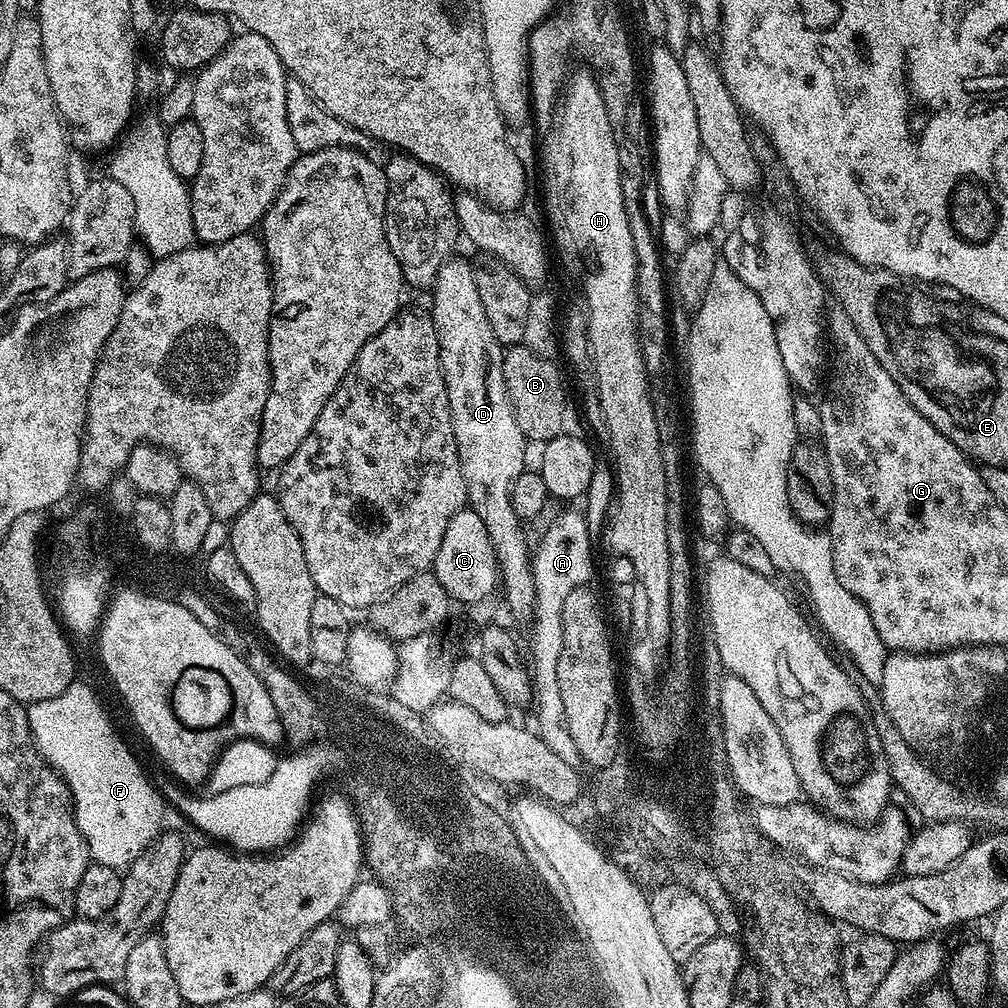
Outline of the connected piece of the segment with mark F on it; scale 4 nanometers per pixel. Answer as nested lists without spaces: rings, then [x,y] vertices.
[[[77,684],[70,686],[64,694],[60,694],[56,698],[48,698],[45,701],[39,701],[37,704],[27,705],[28,709],[28,725],[32,731],[32,738],[36,741],[36,746],[40,750],[40,755],[44,757],[45,762],[50,765],[56,775],[62,777],[63,780],[68,784],[68,789],[72,791],[72,808],[76,811],[76,821],[78,822],[78,830],[86,838],[88,843],[88,854],[89,857],[95,863],[101,864],[102,866],[110,866],[117,870],[127,869],[129,864],[134,863],[141,854],[144,853],[144,849],[160,835],[162,831],[162,825],[164,816],[162,814],[164,808],[166,809],[166,800],[163,795],[160,796],[156,791],[158,790],[157,785],[145,784],[144,778],[140,776],[140,772],[137,772],[136,765],[132,762],[132,757],[128,756],[128,753],[124,751],[124,748],[117,744],[116,737],[112,736],[112,731],[109,731],[108,724],[105,723],[104,715],[101,715],[100,709],[96,707],[96,702],[92,700],[92,696],[89,695],[86,688],[79,688]]]

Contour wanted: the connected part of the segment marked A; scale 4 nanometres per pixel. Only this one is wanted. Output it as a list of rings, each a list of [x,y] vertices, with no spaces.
[[[564,512],[552,520],[544,532],[540,545],[535,545],[531,557],[534,574],[536,606],[536,641],[532,644],[530,674],[534,687],[536,724],[538,735],[566,766],[579,769],[582,761],[579,750],[570,738],[570,726],[566,726],[566,706],[562,706],[562,690],[558,690],[558,658],[562,658],[562,606],[572,591],[591,585],[592,581],[592,532],[588,520],[580,512]]]

